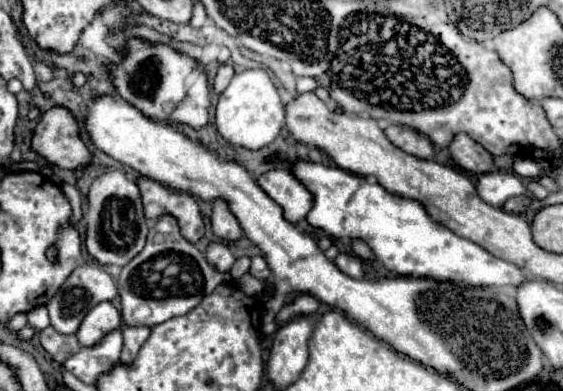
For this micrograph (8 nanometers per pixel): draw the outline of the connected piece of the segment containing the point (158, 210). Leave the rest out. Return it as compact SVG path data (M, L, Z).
M140 178L136 180L142 202L144 202L144 214L150 220L156 220L164 214L172 214L178 218L182 236L190 242L198 242L204 236L204 222L198 210L198 204L188 194L172 194L164 186L160 186L154 180Z

